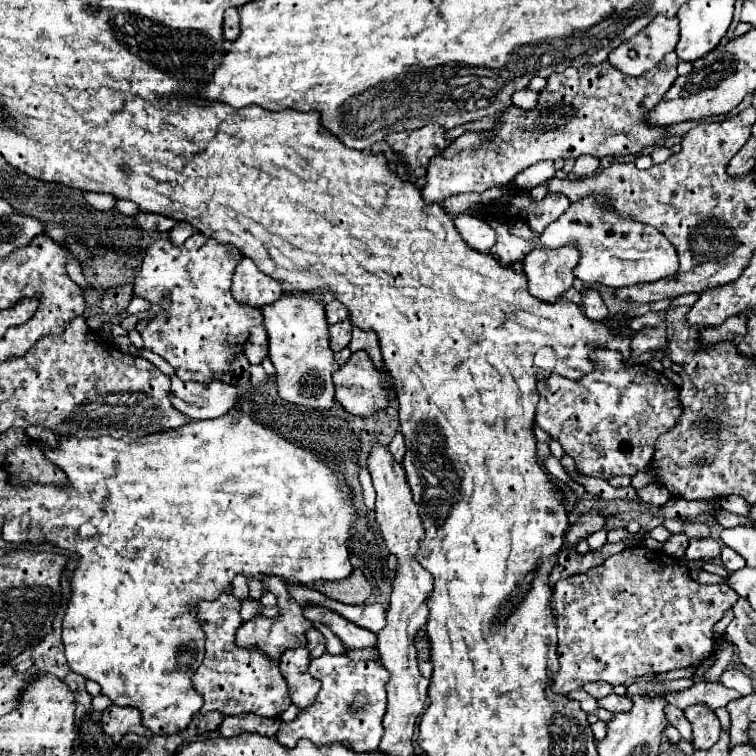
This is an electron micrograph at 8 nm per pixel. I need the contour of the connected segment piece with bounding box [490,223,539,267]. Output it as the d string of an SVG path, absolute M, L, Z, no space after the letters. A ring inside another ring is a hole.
M492 223L492 227L498 233L498 241L490 249L490 255L494 255L504 267L512 267L514 263L524 261L524 257L532 250L532 247L539 244L539 235L536 235L531 241L510 235L508 223Z

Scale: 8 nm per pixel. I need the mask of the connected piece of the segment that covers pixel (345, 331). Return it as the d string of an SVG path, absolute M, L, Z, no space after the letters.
M344 319L336 325L330 325L330 347L334 351L340 351L344 349L352 339L352 323L350 319Z

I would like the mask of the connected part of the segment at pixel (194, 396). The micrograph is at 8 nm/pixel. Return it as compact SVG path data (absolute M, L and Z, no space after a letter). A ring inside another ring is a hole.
M172 377L172 391L170 391L172 405L192 421L216 419L226 415L234 405L236 397L238 389L222 381L186 383L178 377Z

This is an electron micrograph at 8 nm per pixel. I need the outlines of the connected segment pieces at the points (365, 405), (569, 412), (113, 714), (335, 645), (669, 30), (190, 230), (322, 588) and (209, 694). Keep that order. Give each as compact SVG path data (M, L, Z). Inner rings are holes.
M364 351L352 353L350 359L340 365L338 371L334 371L332 375L334 379L334 389L336 389L336 401L352 415L356 417L370 417L380 409L386 409L390 405L390 401L396 397L394 387L390 391L386 391L382 387L384 377L378 373L378 369L372 365L372 361L368 361L368 355Z
M592 351L590 361L596 363L594 371L584 375L582 379L574 381L554 373L548 379L538 381L540 401L536 407L536 423L546 433L550 433L550 437L560 441L562 449L576 461L576 467L586 475L600 479L610 479L612 475L632 477L652 461L656 439L678 423L678 417L682 413L678 389L662 373L652 371L648 365L626 367L622 363L622 355L616 351Z
M110 705L104 715L102 715L102 729L108 733L108 731L134 731L134 733L140 733L140 735L146 735L150 737L150 733L140 725L140 719L138 719L138 711L132 709L132 707L118 707L118 705Z
M313 623L314 627L319 631L324 633L324 637L326 637L326 649L330 651L333 655L342 655L342 653L346 653L348 649L342 645L342 641L326 627L326 625L321 623Z
M660 15L654 17L638 35L628 39L628 43L616 47L608 61L626 75L642 75L644 71L656 67L666 53L674 51L678 39L678 19Z
M178 223L172 231L170 231L170 241L172 245L182 245L188 237L192 237L194 233L198 232L192 225L188 223Z
M354 569L344 581L320 581L314 583L312 587L322 595L326 595L328 599L336 599L348 605L362 605L372 593L372 587L368 585L360 569Z
M224 593L216 601L204 601L200 603L198 619L206 633L206 657L192 675L192 687L204 697L200 713L216 709L224 717L240 713L256 713L260 717L282 715L292 701L278 663L272 663L260 651L256 653L256 649L240 649L234 643L240 627L240 601L232 593Z

